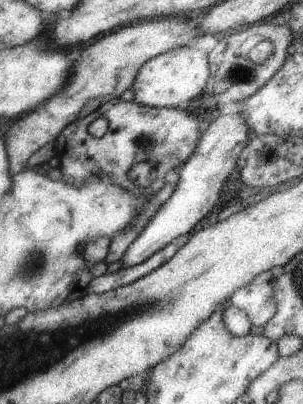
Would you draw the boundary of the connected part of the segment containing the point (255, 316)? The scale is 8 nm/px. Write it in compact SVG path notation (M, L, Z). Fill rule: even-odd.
M270 271L258 274L246 288L236 290L228 301L229 304L244 310L257 330L260 330L277 311L278 304L274 296L273 278Z

